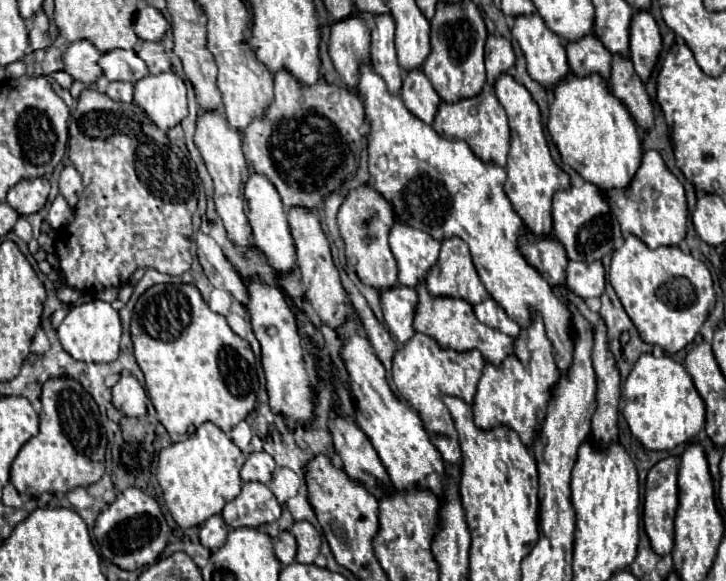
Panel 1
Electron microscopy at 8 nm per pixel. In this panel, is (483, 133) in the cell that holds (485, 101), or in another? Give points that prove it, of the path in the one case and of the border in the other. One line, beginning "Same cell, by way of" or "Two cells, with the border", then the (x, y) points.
Same cell, by way of (482, 116)

